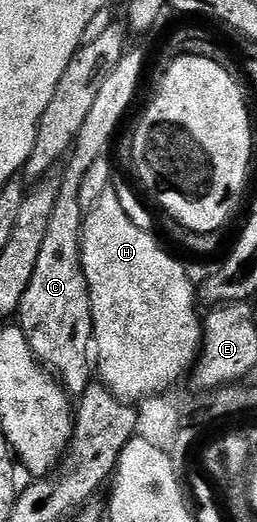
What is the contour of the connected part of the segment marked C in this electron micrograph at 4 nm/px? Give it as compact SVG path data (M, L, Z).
M131 48L124 53L117 68L109 72L105 84L101 84L93 109L89 116L85 116L85 124L81 124L81 132L69 151L65 162L67 171L61 174L57 204L53 207L53 216L49 216L49 228L45 231L45 241L41 243L41 253L37 255L37 268L33 271L33 280L29 280L29 288L25 288L25 296L21 296L17 325L25 332L25 340L29 340L29 348L36 358L62 382L64 390L71 396L83 394L93 381L92 367L91 370L87 367L87 350L89 354L95 329L81 256L85 217L85 208L79 199L81 180L85 180L93 163L108 153L111 137L119 121L126 116L142 78L143 54Z

